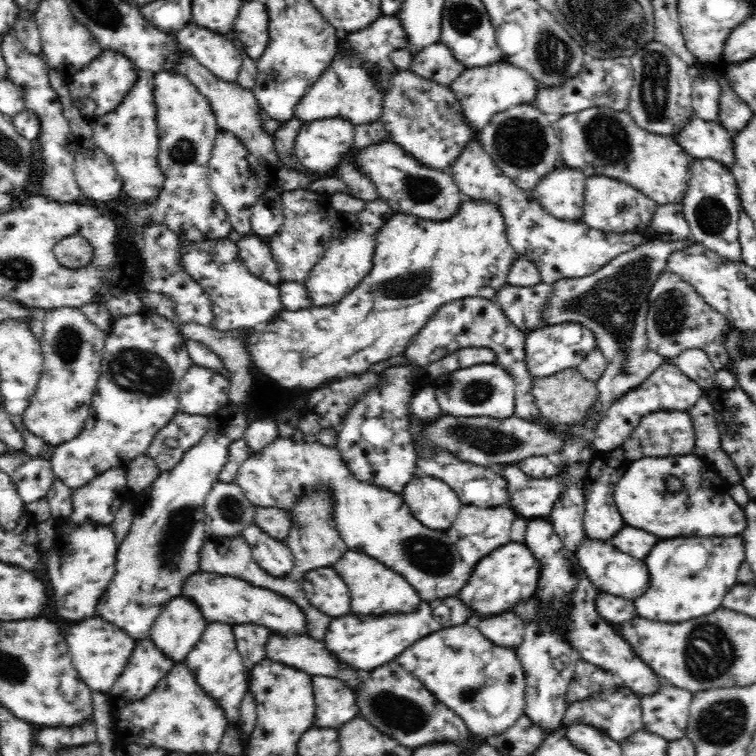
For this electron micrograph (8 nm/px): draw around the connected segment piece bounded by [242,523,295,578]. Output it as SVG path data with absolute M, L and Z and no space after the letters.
M252 523L243 529L242 535L250 545L251 555L262 571L278 578L290 574L295 565L295 556L285 542L270 537Z

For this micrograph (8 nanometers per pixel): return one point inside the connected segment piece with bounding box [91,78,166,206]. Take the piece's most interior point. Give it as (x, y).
(128, 134)

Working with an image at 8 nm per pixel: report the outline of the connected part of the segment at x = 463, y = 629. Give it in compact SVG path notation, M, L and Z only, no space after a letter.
M470 622L436 631L417 640L395 658L407 672L412 672L438 700L461 717L472 735L489 739L506 732L525 715L525 673L515 648L504 648L487 639Z

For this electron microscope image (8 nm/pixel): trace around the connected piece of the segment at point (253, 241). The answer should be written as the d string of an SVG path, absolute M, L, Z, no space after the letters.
M251 234L244 236L237 244L242 260L254 276L273 285L282 281L276 261L265 240Z

